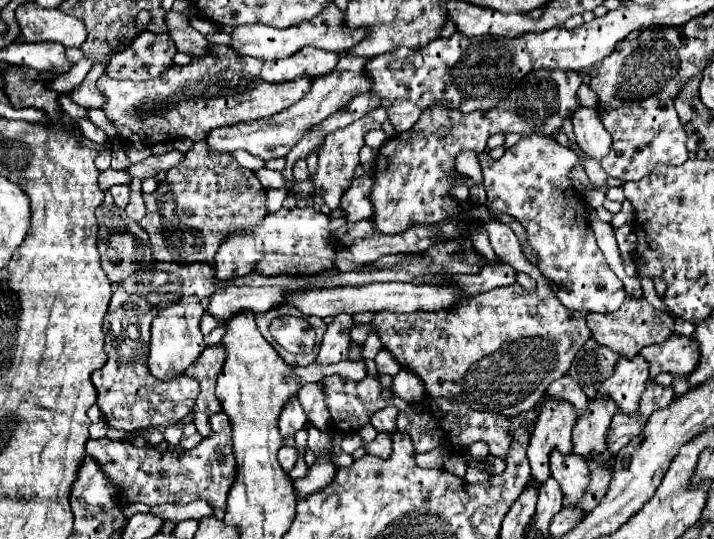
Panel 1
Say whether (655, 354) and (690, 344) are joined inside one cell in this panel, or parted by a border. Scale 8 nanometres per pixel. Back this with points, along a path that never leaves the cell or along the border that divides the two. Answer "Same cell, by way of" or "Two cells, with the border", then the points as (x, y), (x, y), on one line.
Same cell, by way of (658, 357), (676, 344)

